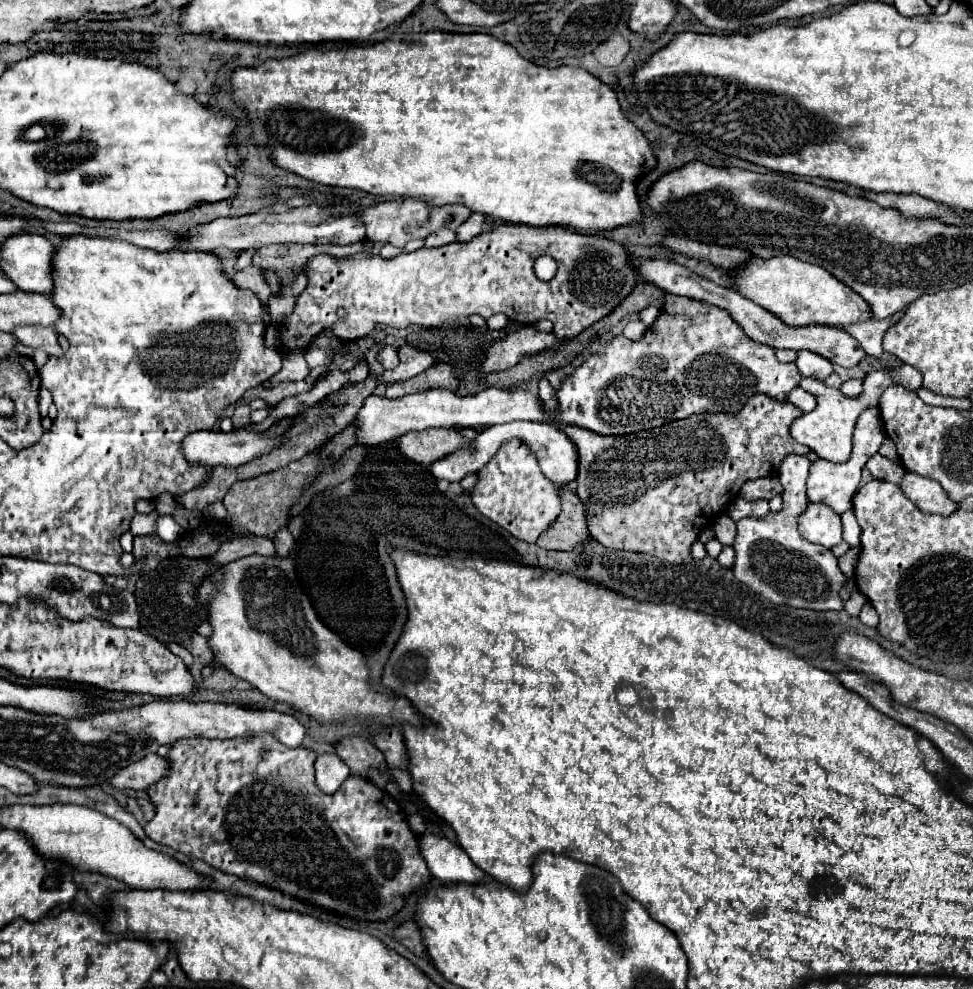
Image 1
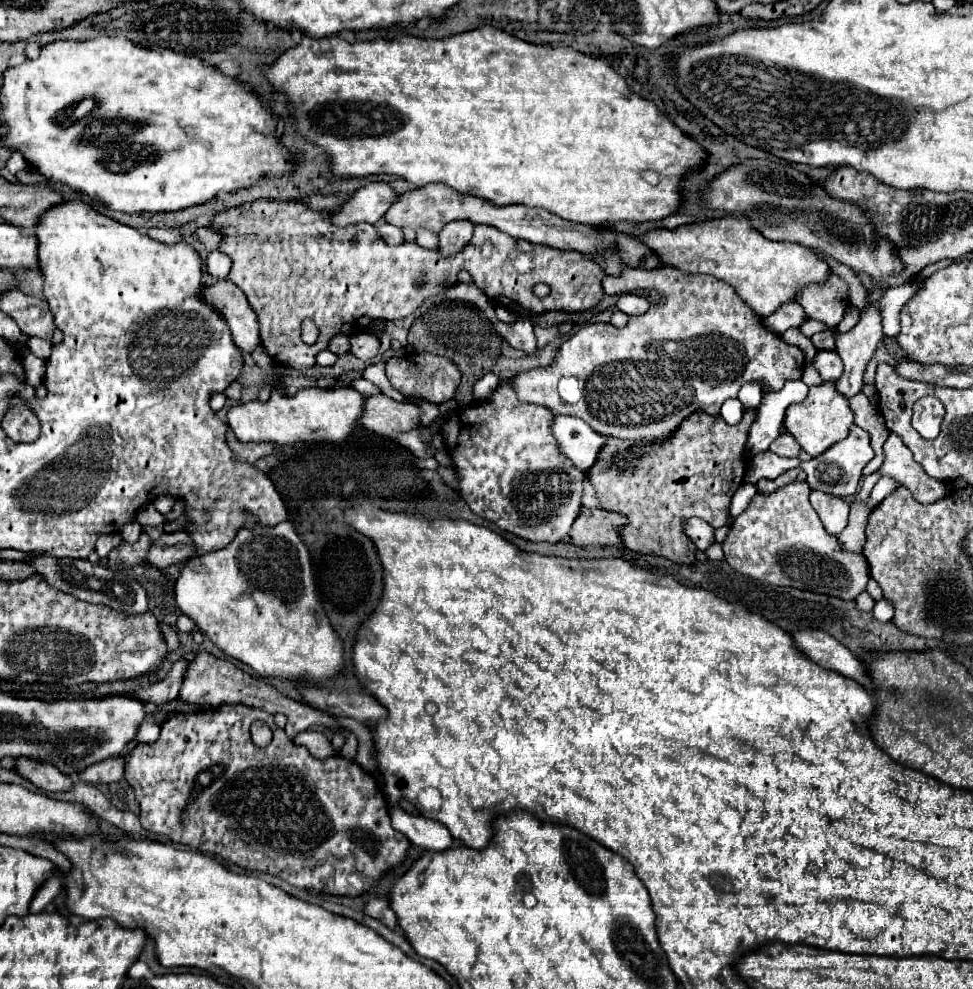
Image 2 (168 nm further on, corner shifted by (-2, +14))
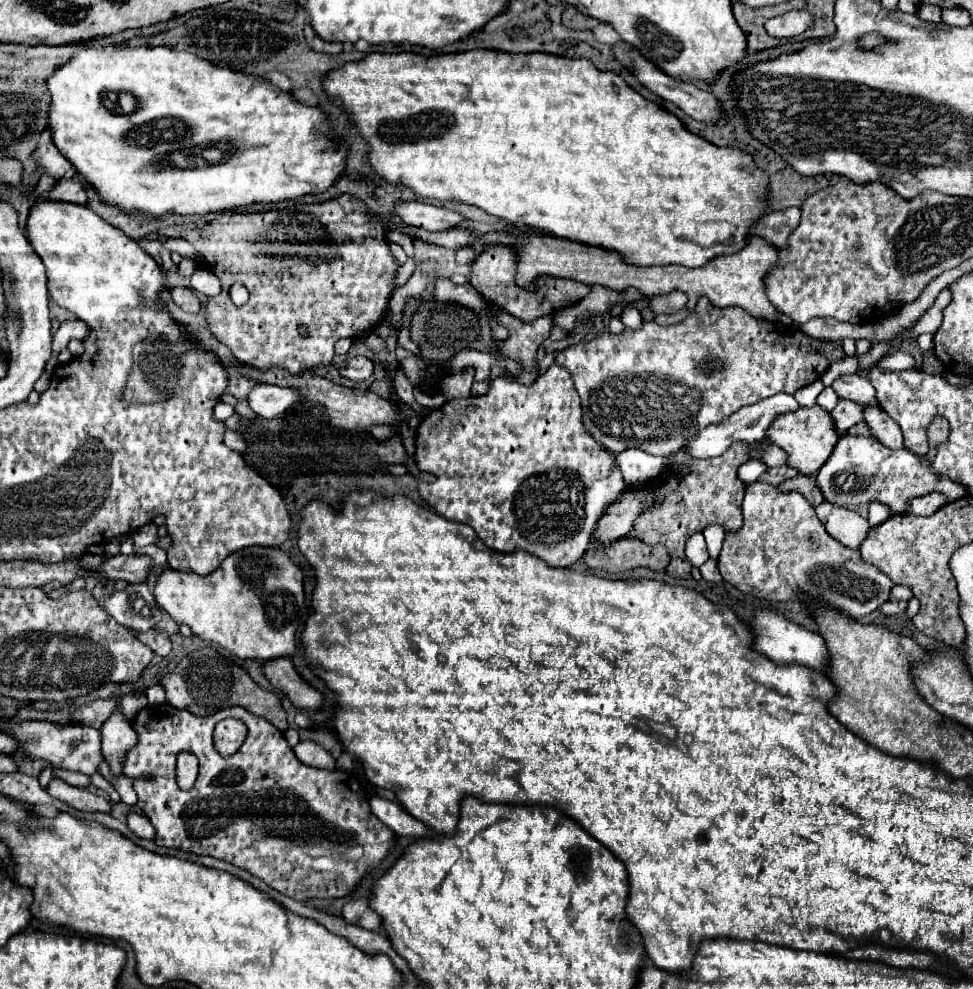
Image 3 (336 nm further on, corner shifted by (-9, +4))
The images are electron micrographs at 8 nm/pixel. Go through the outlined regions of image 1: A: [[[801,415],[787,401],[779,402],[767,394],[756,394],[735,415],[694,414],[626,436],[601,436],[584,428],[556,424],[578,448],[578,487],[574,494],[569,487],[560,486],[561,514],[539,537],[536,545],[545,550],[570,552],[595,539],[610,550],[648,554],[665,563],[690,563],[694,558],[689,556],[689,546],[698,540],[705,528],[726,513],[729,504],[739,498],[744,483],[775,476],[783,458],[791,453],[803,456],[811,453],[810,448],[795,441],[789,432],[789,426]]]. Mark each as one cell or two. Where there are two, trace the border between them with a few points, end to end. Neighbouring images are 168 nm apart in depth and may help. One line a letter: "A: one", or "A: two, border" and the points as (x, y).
A: two, border (576, 493), (588, 514), (588, 532), (592, 538)

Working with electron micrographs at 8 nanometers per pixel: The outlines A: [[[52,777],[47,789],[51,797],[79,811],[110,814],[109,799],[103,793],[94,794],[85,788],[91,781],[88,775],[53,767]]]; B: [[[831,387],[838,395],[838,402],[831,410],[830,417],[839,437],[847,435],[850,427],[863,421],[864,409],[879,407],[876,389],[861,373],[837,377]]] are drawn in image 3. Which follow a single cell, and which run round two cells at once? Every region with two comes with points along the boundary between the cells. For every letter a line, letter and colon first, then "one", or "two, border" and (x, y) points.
A: two, border (53, 778), (56, 777), (67, 783), (84, 787)
B: two, border (838, 399), (849, 399), (864, 408)

